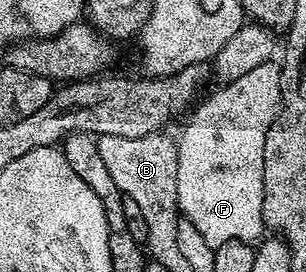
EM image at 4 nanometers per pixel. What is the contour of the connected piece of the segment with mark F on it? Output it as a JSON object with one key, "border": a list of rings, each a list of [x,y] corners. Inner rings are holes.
{"border":[[[268,61],[260,64],[257,68],[237,78],[237,80],[221,85],[217,93],[212,93],[206,100],[205,98],[193,109],[193,112],[181,138],[177,139],[177,170],[176,170],[176,192],[178,207],[183,217],[194,224],[200,232],[202,238],[206,240],[212,248],[226,244],[229,240],[240,240],[241,242],[253,243],[257,241],[264,232],[265,222],[263,220],[263,188],[264,188],[264,142],[267,139],[268,128],[275,122],[279,108],[282,103],[282,89],[280,80],[282,79],[281,65],[275,61]]]}

